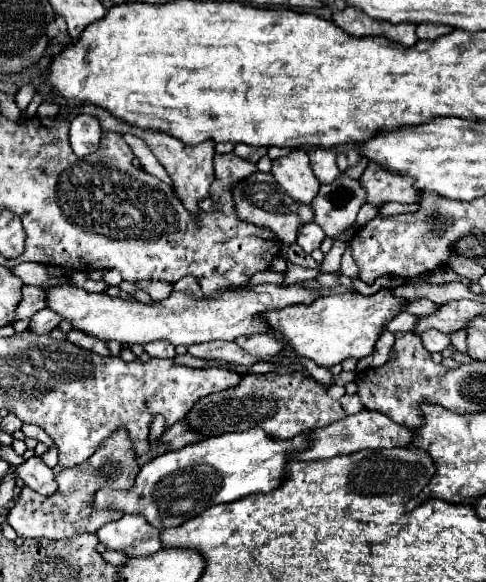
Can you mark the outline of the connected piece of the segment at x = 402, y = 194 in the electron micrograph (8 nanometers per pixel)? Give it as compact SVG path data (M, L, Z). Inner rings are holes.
M370 163L362 177L360 185L366 191L366 203L374 207L382 207L390 201L396 203L416 203L418 201L418 191L412 185L414 181L406 175L394 175L376 163Z

